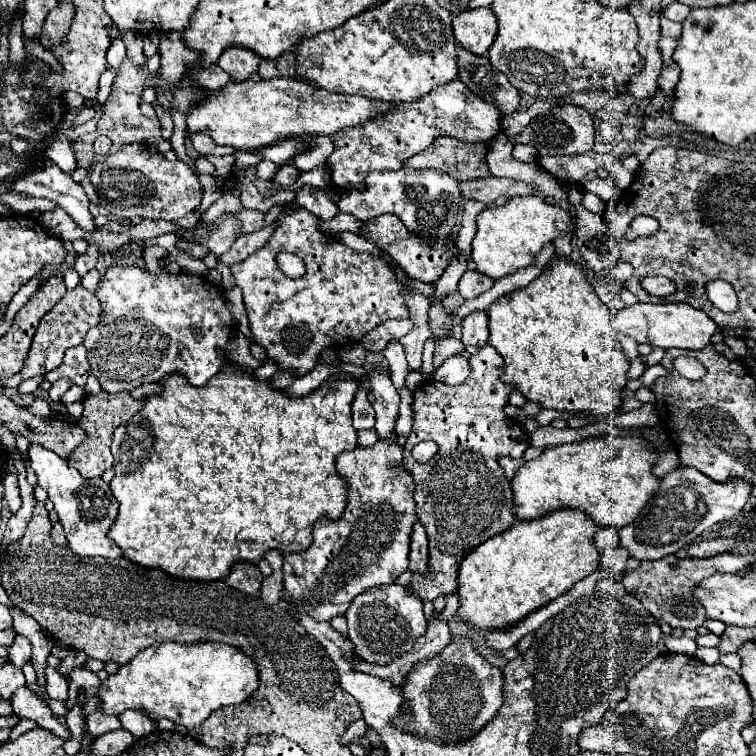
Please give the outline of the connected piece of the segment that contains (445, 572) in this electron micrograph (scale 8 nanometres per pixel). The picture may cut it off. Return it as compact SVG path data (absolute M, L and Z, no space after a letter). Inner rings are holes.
M485 345L477 355L471 355L471 373L469 379L457 387L449 387L439 381L425 379L421 387L413 393L413 427L407 437L407 443L403 447L403 455L407 461L407 469L411 471L417 489L413 493L413 499L417 501L417 517L421 525L427 531L429 537L429 575L423 575L419 579L411 579L411 589L421 599L435 599L439 595L449 595L457 589L457 577L459 577L459 563L481 543L485 543L489 537L505 531L515 523L513 515L513 491L511 481L505 477L503 467L499 465L499 457L523 457L525 449L529 447L529 435L525 429L509 419L505 415L505 407L509 405L509 393L515 389L509 383L501 381L501 375L505 371L503 357L489 345ZM421 441L435 441L439 445L437 455L427 463L417 463L411 457L411 449Z

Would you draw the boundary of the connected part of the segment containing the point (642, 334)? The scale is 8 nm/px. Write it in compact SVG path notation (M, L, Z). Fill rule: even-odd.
M635 303L631 307L623 307L615 315L615 329L623 335L633 337L637 343L647 343L653 349L703 349L711 335L717 333L717 325L709 319L703 311L687 305L687 303L673 303L673 305L651 305L651 303Z

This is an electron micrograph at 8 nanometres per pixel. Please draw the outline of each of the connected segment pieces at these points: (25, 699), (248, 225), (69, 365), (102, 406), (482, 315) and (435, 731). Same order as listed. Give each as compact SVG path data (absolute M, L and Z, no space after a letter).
M19 687L11 695L11 705L13 705L15 715L19 715L21 719L33 719L39 727L45 727L45 729L61 735L61 739L69 739L71 733L67 729L65 717L57 717L39 695L31 693L31 689Z
M245 209L245 211L237 213L237 217L243 223L243 233L259 231L265 225L265 213L255 211L255 209Z
M83 345L71 347L65 353L63 363L55 369L45 374L47 381L57 381L57 379L71 379L75 385L85 385L87 377L89 377L89 361L87 361L87 349Z
M101 391L101 393L97 393L97 395L87 395L87 397L83 399L83 407L85 407L85 409L83 409L83 419L81 419L81 421L83 421L83 429L87 431L89 439L87 439L87 443L83 443L81 447L77 447L77 451L75 451L75 455L71 455L69 463L71 463L83 477L93 479L93 477L101 477L103 471L111 467L113 457L111 457L109 447L111 447L113 431L115 431L121 423L129 421L129 419L143 407L143 399L133 399L133 397L129 397L127 391L121 391L121 393L115 393L115 395Z
M485 311L469 313L463 319L461 329L463 329L463 337L461 337L463 343L483 347L489 339L489 317L487 317L487 313Z
M453 637L433 659L419 661L405 681L405 695L411 715L397 719L401 729L409 729L435 741L463 741L493 719L503 703L501 669L487 663L469 637Z

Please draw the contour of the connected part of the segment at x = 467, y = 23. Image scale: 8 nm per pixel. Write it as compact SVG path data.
M491 7L463 11L453 17L453 33L459 45L475 55L485 55L497 35L497 17Z

